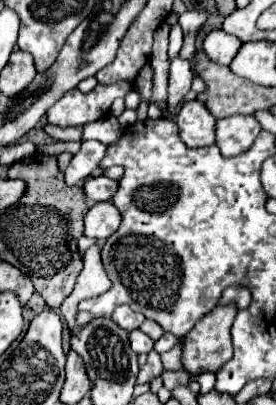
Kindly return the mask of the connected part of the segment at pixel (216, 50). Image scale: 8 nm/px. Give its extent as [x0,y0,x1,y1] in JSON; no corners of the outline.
[203,30,241,64]

